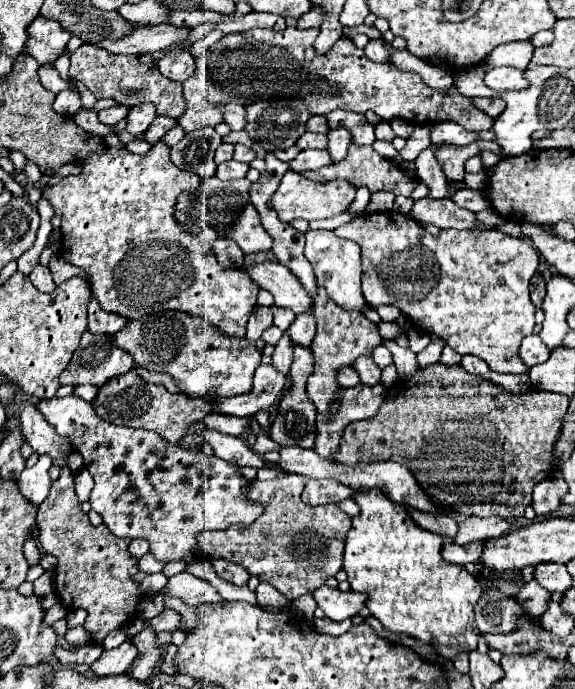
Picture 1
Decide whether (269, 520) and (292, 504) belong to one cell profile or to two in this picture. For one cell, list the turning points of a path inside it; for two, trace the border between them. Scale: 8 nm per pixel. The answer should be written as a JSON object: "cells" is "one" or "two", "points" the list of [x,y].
{"cells":"one","points":[[280,509]]}

